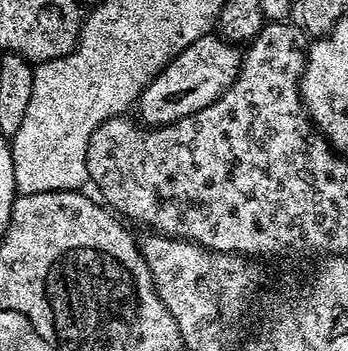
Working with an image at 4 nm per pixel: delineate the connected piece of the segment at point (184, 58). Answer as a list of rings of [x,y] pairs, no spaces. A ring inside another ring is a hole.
[[[215,33],[193,41],[189,49],[173,57],[166,69],[144,89],[137,104],[138,118],[152,127],[164,127],[166,123],[189,117],[205,109],[205,105],[217,101],[217,97],[221,97],[221,93],[233,85],[243,65],[244,52],[234,46],[238,47]]]

